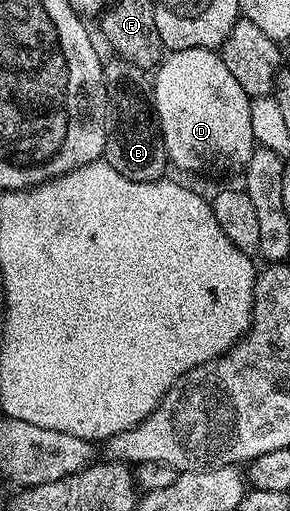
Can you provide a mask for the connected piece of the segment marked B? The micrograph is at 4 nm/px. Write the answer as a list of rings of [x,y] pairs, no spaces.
[[[112,57],[104,63],[108,110],[114,114],[108,125],[103,158],[111,167],[118,169],[124,179],[152,185],[165,178],[167,171],[164,170],[169,170],[170,164],[164,138],[160,136],[159,126],[150,114],[150,87],[147,82],[144,84],[144,75],[145,68],[119,57]]]

